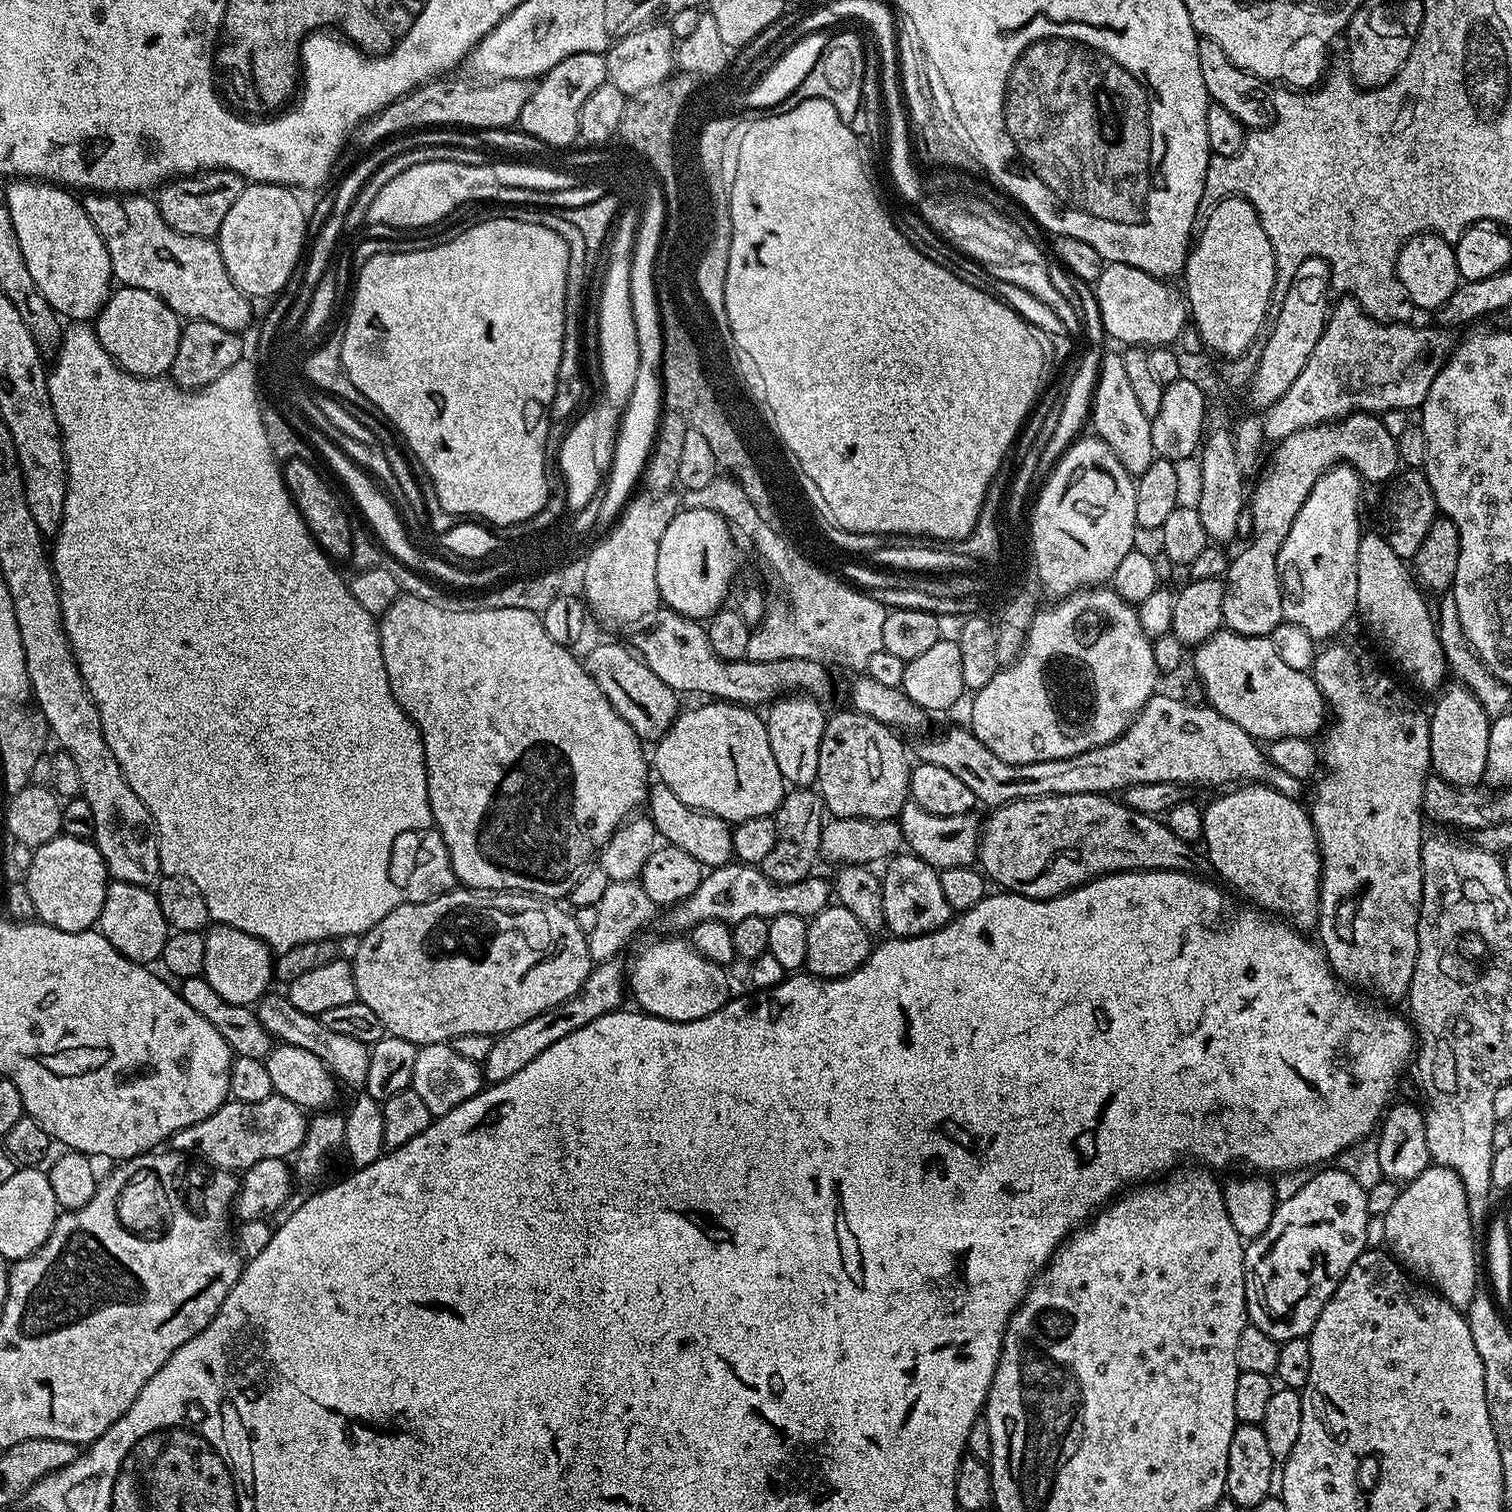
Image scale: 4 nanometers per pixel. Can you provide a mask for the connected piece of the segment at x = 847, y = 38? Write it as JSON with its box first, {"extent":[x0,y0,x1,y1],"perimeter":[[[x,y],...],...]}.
{"extent":[783,32,864,126],"perimeter":[[[840,32],[829,35],[826,42],[826,50],[822,50],[818,62],[814,62],[810,74],[802,78],[802,86],[794,90],[784,99],[783,107],[785,109],[798,106],[798,102],[806,102],[810,98],[822,98],[838,110],[838,118],[846,122],[849,126],[857,123],[858,117],[862,112],[860,99],[862,98],[862,78],[864,77],[864,45],[863,39],[859,40],[852,32]]]}

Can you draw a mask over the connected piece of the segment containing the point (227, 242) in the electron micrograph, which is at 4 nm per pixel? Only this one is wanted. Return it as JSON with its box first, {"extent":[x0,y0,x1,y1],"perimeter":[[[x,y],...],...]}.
{"extent":[218,183,304,298],"perimeter":[[[249,183],[238,194],[238,202],[230,206],[226,218],[222,218],[222,226],[218,233],[218,243],[222,262],[226,262],[226,270],[238,290],[242,290],[249,298],[271,296],[276,298],[285,291],[288,279],[296,272],[296,263],[304,252],[304,208],[300,205],[297,193],[283,184]]]}

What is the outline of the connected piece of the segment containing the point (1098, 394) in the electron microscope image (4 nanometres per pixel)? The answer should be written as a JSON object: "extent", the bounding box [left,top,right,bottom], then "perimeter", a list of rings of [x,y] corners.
{"extent":[1090,351,1157,478],"perimeter":[[[1119,351],[1108,352],[1104,361],[1099,361],[1096,391],[1092,394],[1090,428],[1110,446],[1110,450],[1114,450],[1114,454],[1118,454],[1118,462],[1122,462],[1122,466],[1133,478],[1139,478],[1146,466],[1157,459],[1152,437],[1152,418],[1138,407],[1138,397],[1130,386],[1124,358]]]}

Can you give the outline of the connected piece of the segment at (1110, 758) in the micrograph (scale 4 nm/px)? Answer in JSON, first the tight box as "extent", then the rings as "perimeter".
{"extent":[914,692,1304,807],"perimeter":[[[1158,692],[1148,700],[1129,726],[1112,743],[1084,751],[1068,759],[1012,764],[1002,762],[998,754],[986,750],[967,727],[948,728],[937,736],[928,736],[914,748],[919,763],[943,766],[950,770],[974,794],[981,805],[1000,807],[1010,801],[1034,797],[1069,796],[1078,793],[1100,795],[1123,792],[1132,785],[1166,782],[1186,784],[1264,783],[1292,799],[1301,799],[1304,782],[1279,769],[1252,736],[1226,719],[1211,705],[1190,705]]]}

